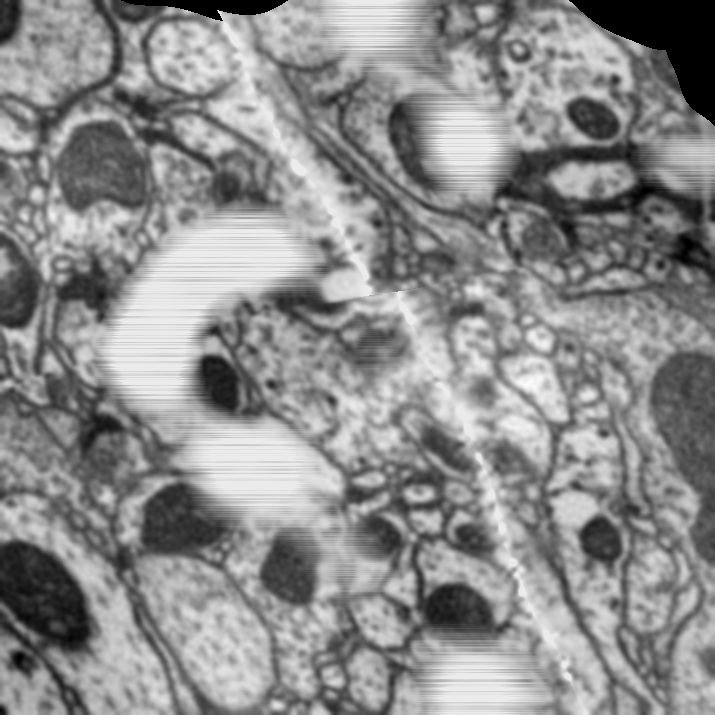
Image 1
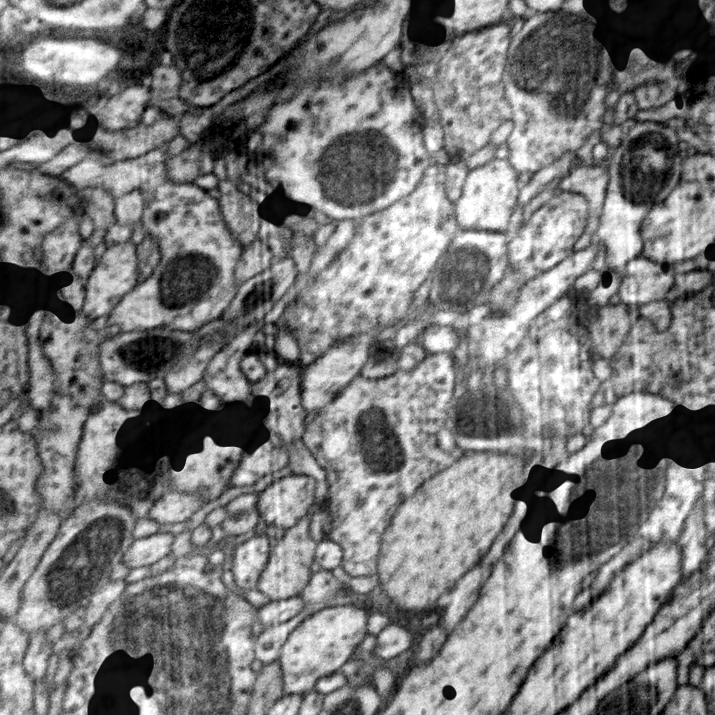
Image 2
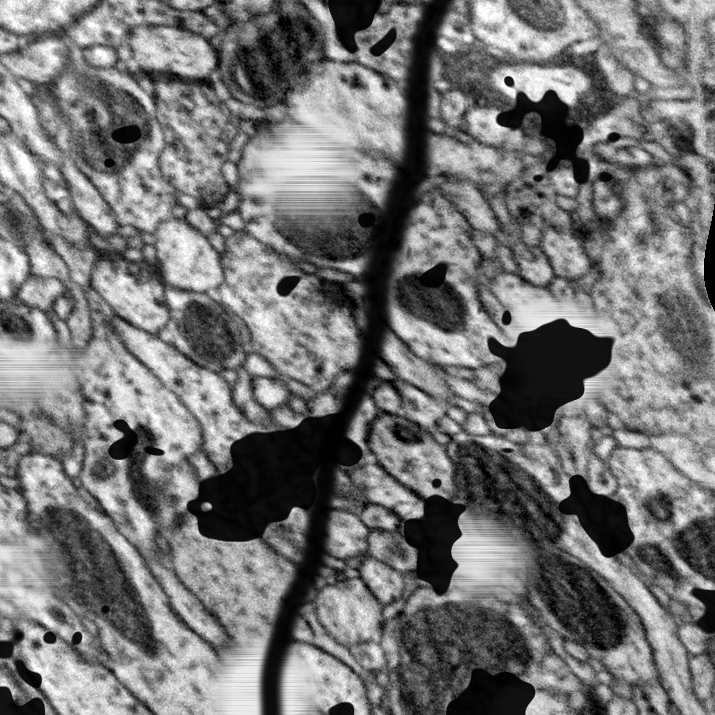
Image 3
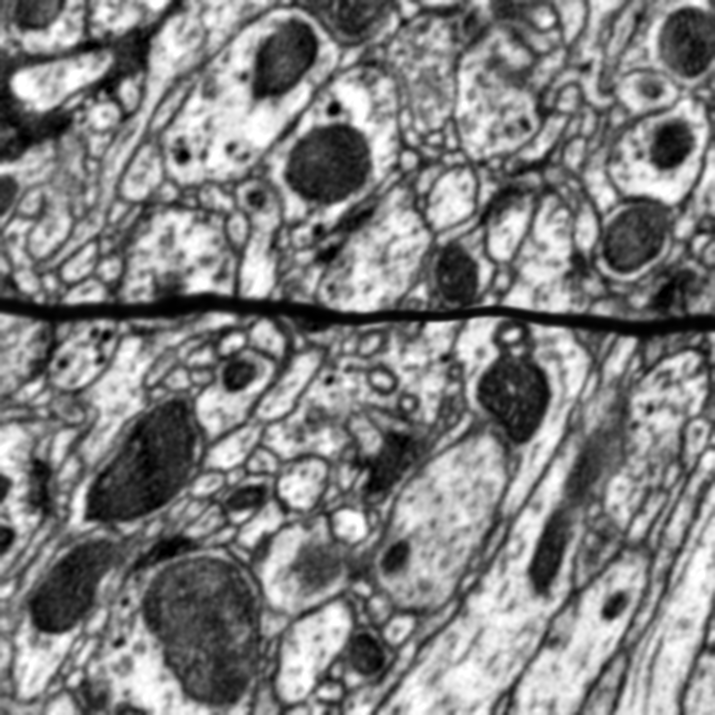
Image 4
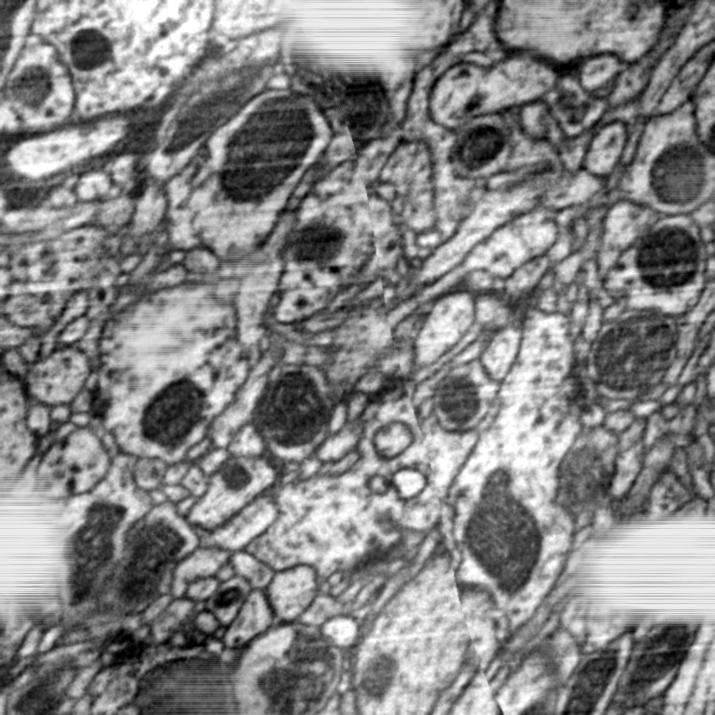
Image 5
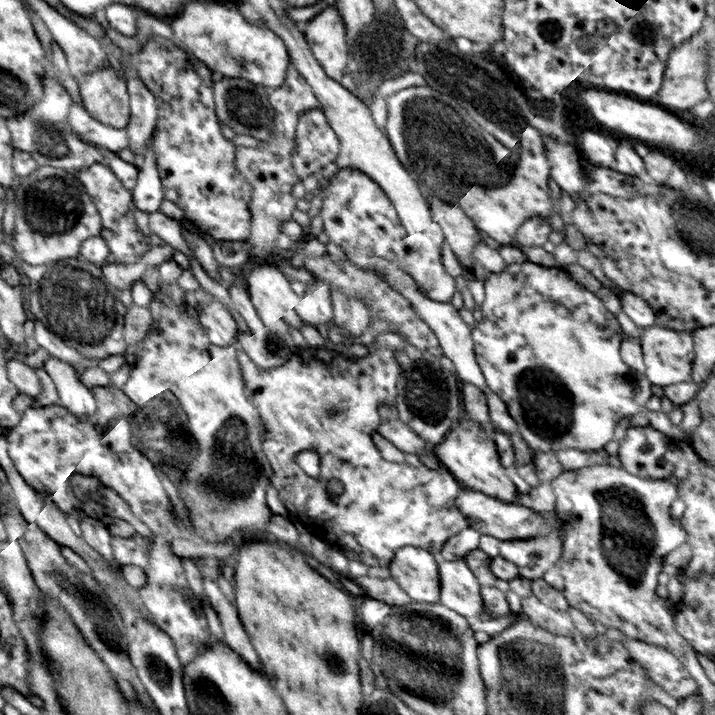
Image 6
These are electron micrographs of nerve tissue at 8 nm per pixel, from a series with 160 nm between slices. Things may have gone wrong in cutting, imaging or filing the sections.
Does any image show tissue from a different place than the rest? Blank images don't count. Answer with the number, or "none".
none

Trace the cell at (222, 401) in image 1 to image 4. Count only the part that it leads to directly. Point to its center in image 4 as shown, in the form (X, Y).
(459, 274)

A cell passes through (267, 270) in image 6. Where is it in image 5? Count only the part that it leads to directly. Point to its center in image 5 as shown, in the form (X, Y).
(453, 314)

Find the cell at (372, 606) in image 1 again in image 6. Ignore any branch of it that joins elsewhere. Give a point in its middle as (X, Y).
(417, 571)

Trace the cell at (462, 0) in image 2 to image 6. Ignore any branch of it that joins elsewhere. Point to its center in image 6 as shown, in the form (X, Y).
(215, 33)

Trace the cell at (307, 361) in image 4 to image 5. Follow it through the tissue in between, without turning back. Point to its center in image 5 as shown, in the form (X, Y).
(253, 520)

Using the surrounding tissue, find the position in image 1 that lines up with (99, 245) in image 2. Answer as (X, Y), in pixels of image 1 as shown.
(564, 354)

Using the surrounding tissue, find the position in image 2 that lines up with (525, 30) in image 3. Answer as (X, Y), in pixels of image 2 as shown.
(98, 3)

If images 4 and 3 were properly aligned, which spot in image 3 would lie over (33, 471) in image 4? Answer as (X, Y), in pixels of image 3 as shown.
(614, 492)

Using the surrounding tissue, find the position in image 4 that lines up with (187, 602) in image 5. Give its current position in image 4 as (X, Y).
(205, 496)

